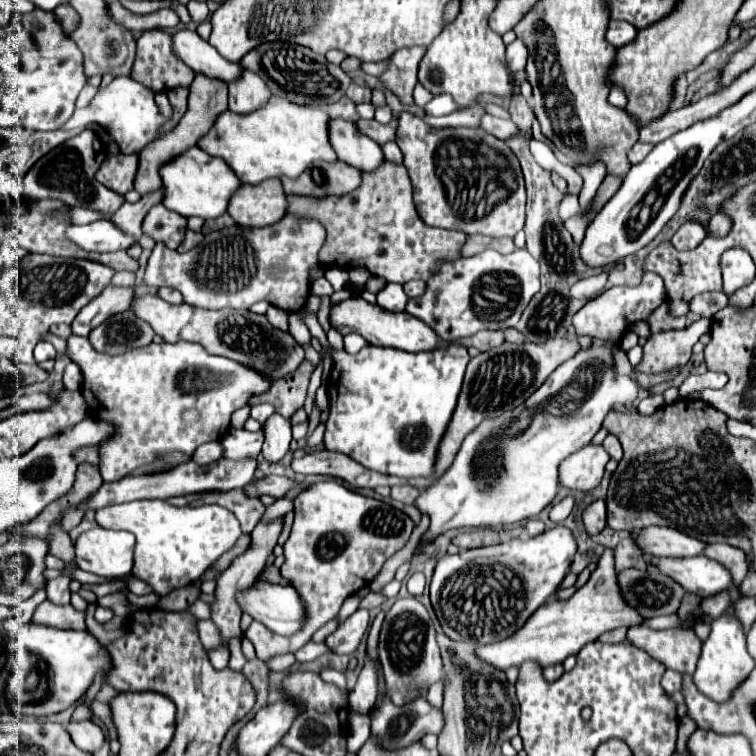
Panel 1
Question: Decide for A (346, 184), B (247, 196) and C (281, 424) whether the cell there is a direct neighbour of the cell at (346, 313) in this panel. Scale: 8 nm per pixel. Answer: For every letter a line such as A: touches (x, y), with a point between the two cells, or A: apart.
A: apart
B: apart
C: apart

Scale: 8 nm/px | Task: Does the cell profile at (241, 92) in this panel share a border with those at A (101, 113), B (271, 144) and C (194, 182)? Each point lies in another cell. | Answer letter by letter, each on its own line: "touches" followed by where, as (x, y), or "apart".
A: apart
B: touches (249, 111)
C: apart

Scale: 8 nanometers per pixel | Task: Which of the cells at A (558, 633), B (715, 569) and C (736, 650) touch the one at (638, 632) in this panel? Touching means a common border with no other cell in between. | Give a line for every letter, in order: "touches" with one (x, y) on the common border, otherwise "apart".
A: touches (635, 625)
B: apart
C: touches (698, 658)

